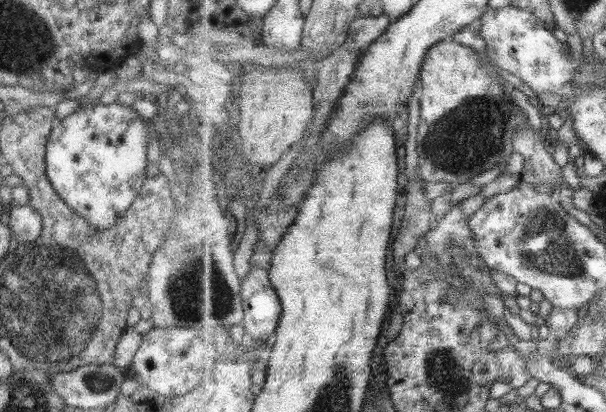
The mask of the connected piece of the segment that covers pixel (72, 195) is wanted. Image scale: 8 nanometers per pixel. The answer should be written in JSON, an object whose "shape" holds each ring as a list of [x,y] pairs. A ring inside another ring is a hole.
{"shape":[[[115,101],[106,105],[79,105],[72,114],[56,120],[51,127],[44,154],[46,177],[57,196],[96,230],[113,226],[124,215],[152,169],[145,157],[145,146],[152,137],[147,125],[147,121],[138,116],[135,109]]]}

